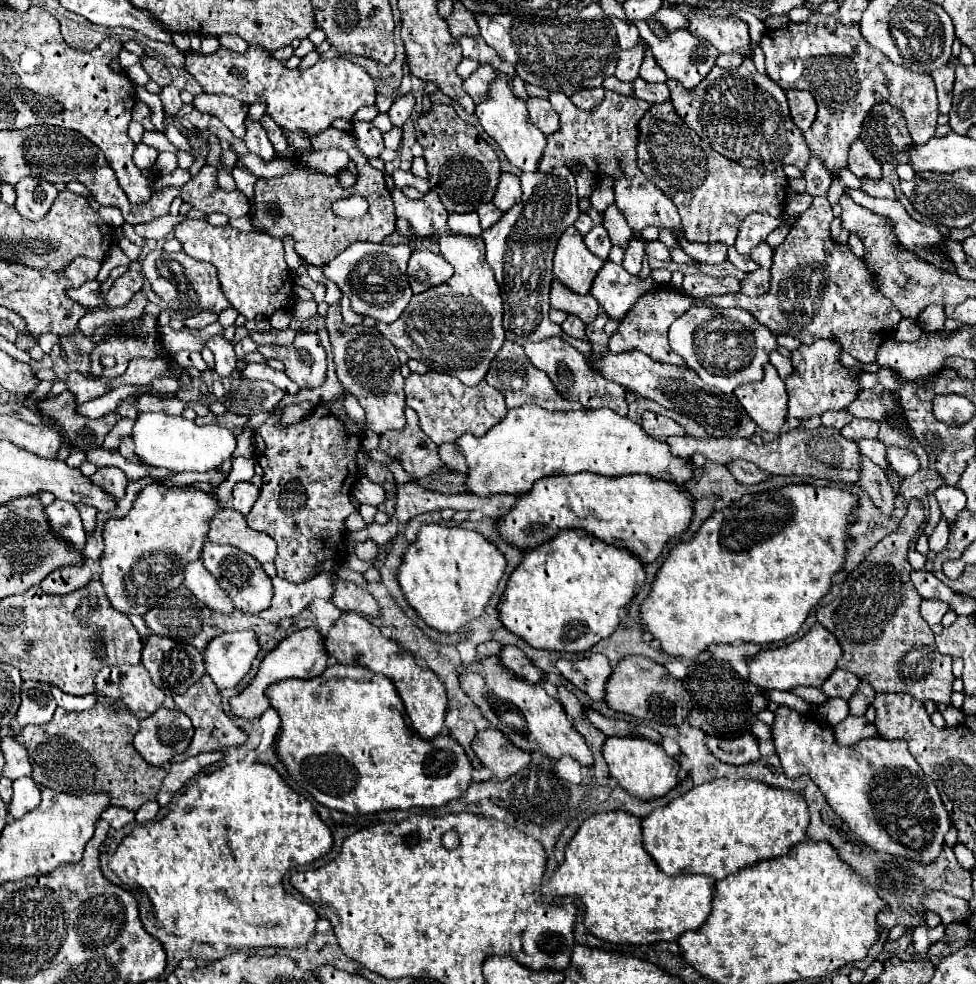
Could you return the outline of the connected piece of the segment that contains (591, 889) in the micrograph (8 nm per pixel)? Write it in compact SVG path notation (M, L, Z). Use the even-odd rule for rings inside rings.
M608 811L582 821L580 829L566 845L564 861L540 891L544 897L580 897L584 903L584 927L594 937L610 943L646 945L656 941L676 941L684 931L698 929L702 921L706 921L712 907L714 879L706 875L668 877L658 871L654 859L650 859L642 847L640 819L626 811Z

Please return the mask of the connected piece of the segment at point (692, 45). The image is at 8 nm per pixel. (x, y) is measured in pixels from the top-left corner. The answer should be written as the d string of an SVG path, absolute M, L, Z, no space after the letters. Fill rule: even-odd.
M637 21L634 24L638 27L640 37L646 39L646 43L650 45L650 51L654 53L656 63L662 67L662 71L668 75L668 79L676 79L682 85L686 85L688 89L694 89L714 67L718 49L714 45L710 45L706 39L690 35L688 29L678 29L678 31L670 33L666 39L658 39L646 21Z

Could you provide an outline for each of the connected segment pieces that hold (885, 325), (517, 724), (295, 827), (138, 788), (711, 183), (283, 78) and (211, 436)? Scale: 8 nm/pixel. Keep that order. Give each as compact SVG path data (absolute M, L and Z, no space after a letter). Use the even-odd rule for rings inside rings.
M816 197L812 207L798 217L796 227L788 233L784 243L774 249L772 263L772 287L762 297L749 297L745 294L728 293L722 296L710 296L700 301L706 301L710 307L730 308L742 307L756 317L758 323L768 327L774 335L792 335L800 343L812 343L814 339L836 339L842 351L848 351L854 359L862 363L874 363L876 349L880 343L890 339L892 329L900 323L902 315L894 309L890 299L886 299L872 281L868 273L866 259L856 259L848 245L838 245L830 239L830 221L832 221L832 205L826 197Z
M496 655L466 665L462 673L462 687L470 695L470 699L480 707L482 715L490 721L492 727L500 729L516 747L528 753L542 753L552 759L560 759L564 755L576 759L584 767L592 767L592 751L588 749L584 737L574 729L568 719L562 703L550 697L544 687L528 685L518 681L514 675L502 671L498 667Z
M242 761L242 763L236 763L236 765L226 765L226 767L222 767L214 773L200 773L192 781L188 781L180 799L176 801L176 805L172 807L172 811L166 817L162 817L158 821L148 821L144 825L138 825L118 845L118 849L110 857L110 869L120 879L134 879L134 883L138 883L148 893L148 897L152 901L152 907L154 907L156 921L168 935L186 937L190 941L200 941L200 943L208 943L208 945L226 945L226 947L232 947L232 949L258 949L258 947L288 947L288 949L292 949L292 947L300 947L300 945L304 945L312 939L318 915L308 903L298 901L298 899L294 899L292 895L286 893L286 889L282 887L282 877L286 875L288 869L312 863L312 861L320 859L322 855L326 855L332 847L332 841L334 839L330 835L330 829L320 821L314 807L302 795L292 791L284 783L284 779L270 765Z
M94 705L92 709L80 711L80 713L68 713L64 709L56 709L54 717L46 725L26 725L16 729L16 739L22 743L30 753L32 763L32 779L40 785L52 787L54 791L64 791L72 795L86 795L86 793L98 793L108 791L112 797L112 805L120 805L126 809L140 809L146 801L154 801L156 793L162 787L162 779L166 777L164 767L154 767L142 759L142 755L134 749L132 739L138 733L140 721L122 705L118 709Z
M670 101L652 105L640 121L638 167L678 207L690 243L726 243L732 247L738 235L738 223L748 213L768 213L772 217L784 213L788 185L784 169L770 171L758 167L758 171L754 171L756 167L746 169L726 159L714 151L710 143L704 143L698 133L686 129Z
M250 45L244 53L232 53L220 47L208 57L190 51L186 53L186 67L206 93L230 95L248 105L254 103L256 97L264 97L268 103L266 113L272 115L276 125L284 131L284 137L300 151L306 151L310 147L310 137L328 129L334 119L352 121L356 109L374 105L376 99L376 87L366 69L342 57L318 61L314 67L298 71L286 69L284 61L276 61L262 47Z
M140 413L132 427L134 455L150 467L162 467L168 471L212 471L230 459L236 439L230 429L218 425L196 425L184 417L166 413Z

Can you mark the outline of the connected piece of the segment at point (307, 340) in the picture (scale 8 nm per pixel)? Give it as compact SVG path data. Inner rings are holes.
M300 333L288 347L262 345L260 353L266 359L280 359L286 365L286 375L302 389L320 387L326 379L326 353L316 333Z

